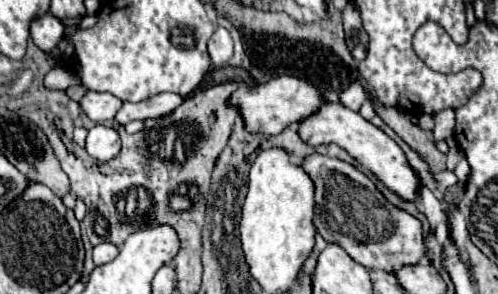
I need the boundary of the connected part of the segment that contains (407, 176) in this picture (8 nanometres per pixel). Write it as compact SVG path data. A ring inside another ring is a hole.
M326 101L318 111L314 111L314 115L310 115L310 119L302 119L302 123L298 123L298 135L304 143L314 147L324 143L336 143L338 147L346 149L350 157L354 157L368 171L372 171L388 189L398 193L402 199L414 199L418 195L420 181L410 169L404 151L396 145L394 139L390 139L384 131L360 117L356 111L350 111L340 103Z

